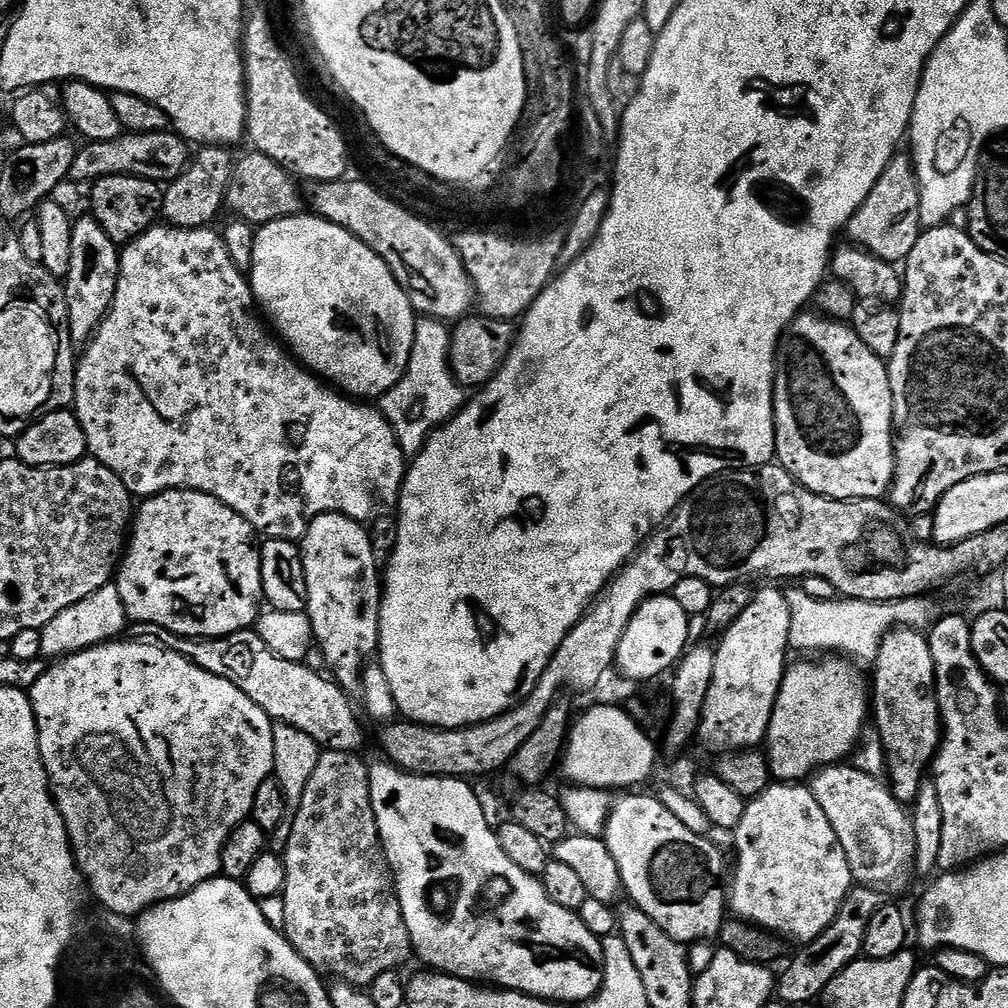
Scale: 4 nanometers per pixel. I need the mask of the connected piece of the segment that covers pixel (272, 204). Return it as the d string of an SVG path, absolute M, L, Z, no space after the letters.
M248 150L241 160L239 157L232 165L232 177L226 197L227 211L232 211L233 217L253 226L263 226L271 220L295 216L302 208L302 192L298 184L296 188L295 183L297 181L281 164L275 164L270 158L266 158L266 154Z

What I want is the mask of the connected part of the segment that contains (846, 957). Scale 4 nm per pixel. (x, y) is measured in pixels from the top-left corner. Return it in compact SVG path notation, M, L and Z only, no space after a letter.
M856 886L848 893L848 897L842 902L834 922L821 936L807 941L804 948L784 968L784 973L779 973L774 989L775 999L784 1004L808 1004L811 1000L819 1001L823 997L826 986L846 966L861 959L864 951L864 939L866 938L866 926L870 924L870 918L874 916L874 910L878 910L882 903L877 889L872 886Z

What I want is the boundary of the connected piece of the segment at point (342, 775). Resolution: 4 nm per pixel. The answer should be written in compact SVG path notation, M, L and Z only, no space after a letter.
M321 751L318 766L314 766L300 803L295 805L288 842L282 852L286 866L282 893L286 922L282 931L311 968L321 974L329 972L337 981L367 989L383 971L399 969L414 949L370 802L369 765L358 757L356 752Z

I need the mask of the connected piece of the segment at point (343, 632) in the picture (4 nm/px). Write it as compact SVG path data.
M323 512L313 520L309 520L308 533L304 535L302 541L308 595L306 611L312 623L312 635L331 679L349 694L359 689L360 673L371 657L368 655L371 652L373 655L380 647L382 576L381 573L376 573L376 552L372 549L372 540L364 528L367 527L359 520L352 520L337 512Z

